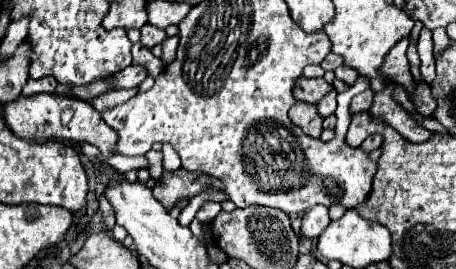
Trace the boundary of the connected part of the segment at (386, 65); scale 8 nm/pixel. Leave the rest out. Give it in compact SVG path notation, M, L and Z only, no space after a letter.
M409 35L403 37L403 41L399 41L395 45L395 49L391 53L387 53L385 61L383 61L383 69L381 69L381 75L385 79L393 79L397 83L401 83L403 87L407 87L409 91L409 99L413 97L413 91L415 91L415 83L413 83L413 77L411 77L411 71L409 71L409 61L407 61L407 47L409 47Z

